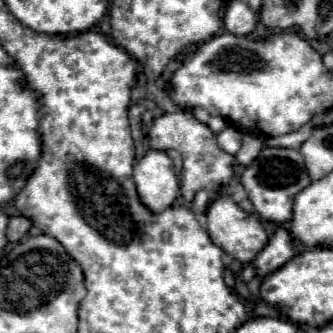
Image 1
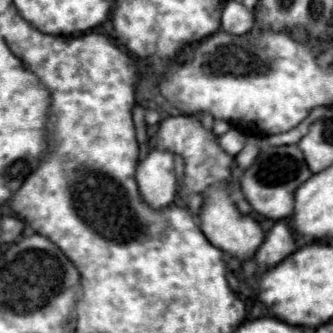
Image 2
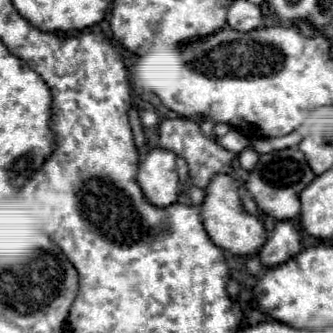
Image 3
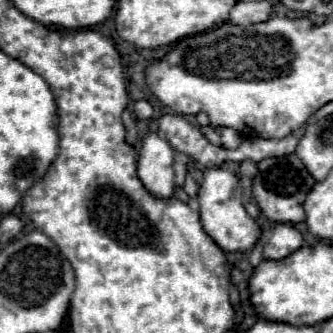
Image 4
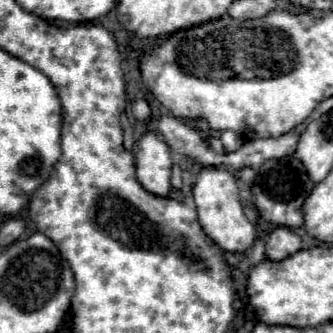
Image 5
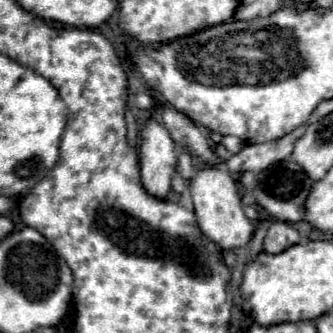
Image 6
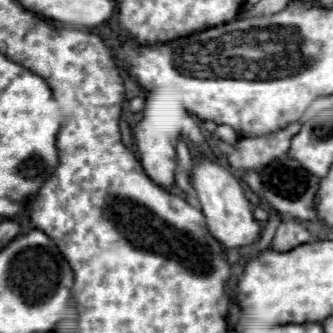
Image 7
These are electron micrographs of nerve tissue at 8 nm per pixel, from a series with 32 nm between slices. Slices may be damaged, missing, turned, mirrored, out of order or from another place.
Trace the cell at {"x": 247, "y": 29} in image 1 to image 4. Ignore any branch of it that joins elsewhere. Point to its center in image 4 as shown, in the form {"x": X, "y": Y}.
{"x": 245, "y": 14}

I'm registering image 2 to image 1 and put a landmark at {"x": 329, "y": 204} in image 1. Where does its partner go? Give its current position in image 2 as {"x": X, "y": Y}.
{"x": 328, "y": 197}

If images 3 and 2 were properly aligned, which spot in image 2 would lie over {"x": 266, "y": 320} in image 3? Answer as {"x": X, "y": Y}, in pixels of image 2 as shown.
{"x": 264, "y": 317}

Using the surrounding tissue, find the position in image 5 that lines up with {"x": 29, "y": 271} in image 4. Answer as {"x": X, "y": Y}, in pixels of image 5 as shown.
{"x": 28, "y": 276}

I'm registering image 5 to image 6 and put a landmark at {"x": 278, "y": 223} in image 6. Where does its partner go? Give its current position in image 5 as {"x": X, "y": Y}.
{"x": 281, "y": 227}

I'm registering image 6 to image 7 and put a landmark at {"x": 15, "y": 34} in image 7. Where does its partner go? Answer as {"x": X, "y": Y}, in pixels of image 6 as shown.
{"x": 15, "y": 36}

